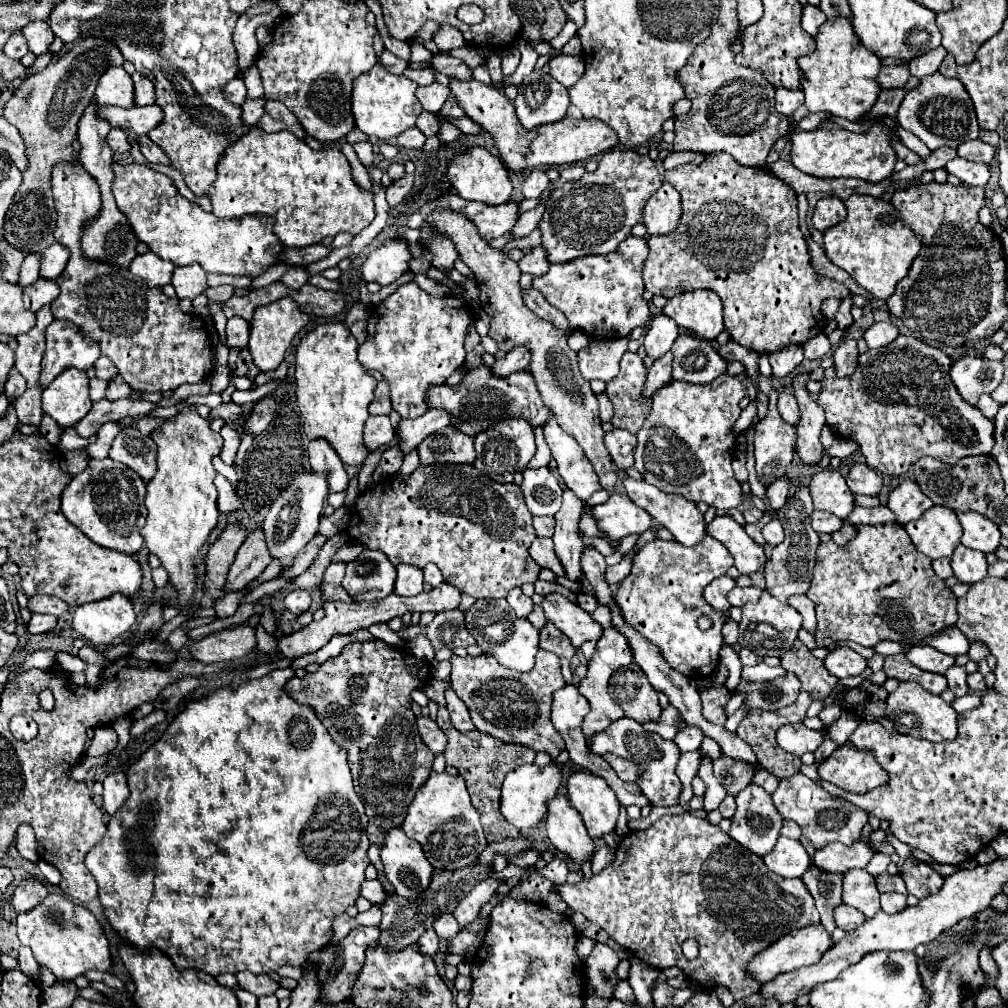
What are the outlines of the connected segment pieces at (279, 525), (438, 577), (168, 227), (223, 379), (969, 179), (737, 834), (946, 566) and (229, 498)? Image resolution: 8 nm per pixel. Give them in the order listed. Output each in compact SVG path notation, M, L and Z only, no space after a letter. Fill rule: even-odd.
M302 472L292 476L284 492L280 492L280 496L272 502L262 528L266 534L268 550L272 552L272 556L278 556L282 560L282 568L292 566L296 552L300 552L300 548L304 548L304 544L308 544L308 540L314 538L328 492L330 490L326 476L318 476L316 472Z
M429 563L423 568L423 576L424 580L432 580L425 581L425 583L430 584L433 588L443 582L443 577L439 568L433 563Z
M112 162L112 172L114 172L112 194L116 198L120 212L130 222L138 242L144 242L148 250L160 256L162 260L170 260L174 266L188 266L198 262L206 272L250 274L254 278L276 264L276 254L280 254L282 244L280 240L276 240L276 234L272 232L272 220L268 220L268 216L242 216L240 220L220 220L214 214L206 214L198 204L186 200L176 190L176 184L168 176L164 174L156 176L156 170L148 168L146 164Z
M216 366L212 370L210 380L212 380L212 392L220 394L228 386L228 368L226 366Z
M954 158L946 164L946 172L958 176L964 184L970 186L986 186L990 172L986 164L978 164L978 162L970 162L964 158Z
M750 784L748 788L744 788L738 796L736 796L736 814L732 816L732 828L730 828L730 836L742 844L744 848L748 848L750 852L754 852L756 856L766 856L774 844L776 844L776 838L780 834L780 828L782 828L782 816L778 814L778 810L774 808L772 804L772 798L770 794L766 794L764 790L756 788L754 784Z
M938 558L938 560L934 560L934 562L932 562L932 570L934 570L934 574L936 574L938 578L942 578L942 580L950 578L950 576L952 576L950 558Z
M216 476L214 484L216 484L216 490L218 490L218 510L220 512L242 510L242 502L238 500L232 484L224 476Z

